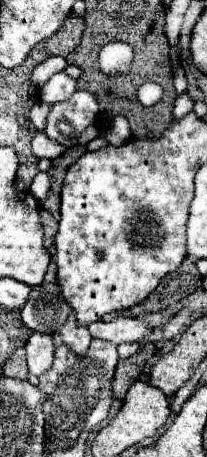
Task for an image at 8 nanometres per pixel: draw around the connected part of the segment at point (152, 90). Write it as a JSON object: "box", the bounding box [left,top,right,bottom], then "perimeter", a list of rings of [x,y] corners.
{"box":[138,85,162,107],"perimeter":[[[154,85],[154,87],[140,87],[138,89],[138,99],[140,99],[140,103],[142,105],[146,105],[146,107],[150,107],[150,105],[156,105],[158,101],[160,101],[160,97],[162,97],[162,87],[160,85]]]}

